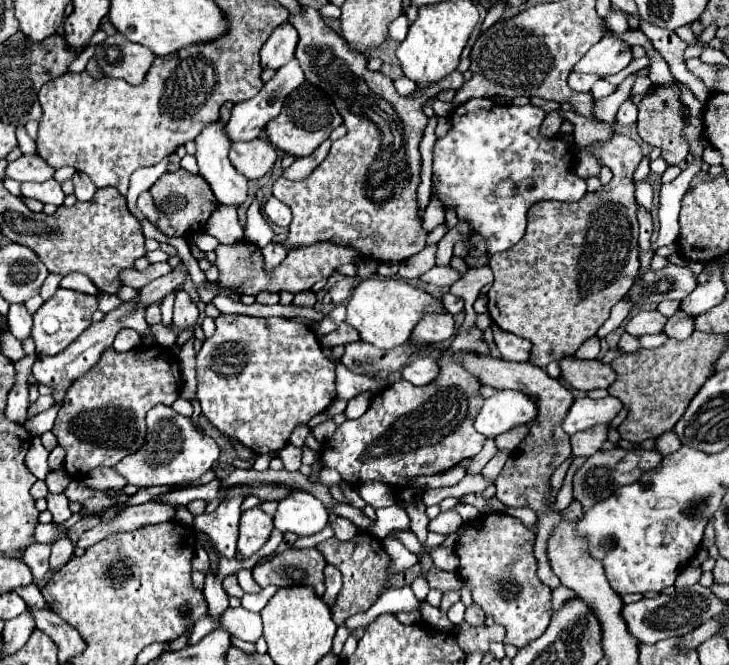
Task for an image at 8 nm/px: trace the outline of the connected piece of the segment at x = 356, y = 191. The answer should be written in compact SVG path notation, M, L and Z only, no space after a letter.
M304 8L302 14L290 16L288 20L298 30L298 50L296 58L300 60L300 68L306 74L306 80L320 86L332 98L336 110L340 112L344 126L348 128L346 136L332 142L330 154L326 160L306 178L300 182L290 182L286 178L278 178L272 186L272 192L278 200L292 208L292 222L290 222L290 236L284 240L284 246L290 250L294 246L314 244L320 240L334 240L338 244L350 244L364 256L370 256L378 262L402 262L410 256L418 254L426 246L428 232L422 226L420 204L416 200L416 190L420 186L420 140L422 132L428 124L428 116L422 112L424 104L432 94L443 90L459 90L465 79L458 70L444 76L436 84L420 84L412 96L400 96L394 88L390 76L382 72L368 70L368 58L362 52L352 50L342 36L338 36L332 28L326 26L318 10Z

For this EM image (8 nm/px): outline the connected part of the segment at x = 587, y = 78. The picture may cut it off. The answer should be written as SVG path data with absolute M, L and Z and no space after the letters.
M572 72L568 76L568 86L574 90L574 92L590 92L592 84L598 80L596 74L576 74Z

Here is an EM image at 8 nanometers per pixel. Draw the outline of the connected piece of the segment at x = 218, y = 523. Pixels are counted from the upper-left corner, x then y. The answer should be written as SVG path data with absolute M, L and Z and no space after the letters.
M248 486L236 488L230 492L214 512L204 512L194 518L194 526L204 530L216 552L222 558L236 558L236 540L238 540L238 520L240 504L248 496Z

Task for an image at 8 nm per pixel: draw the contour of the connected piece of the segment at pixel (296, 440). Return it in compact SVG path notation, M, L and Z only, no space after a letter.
M300 424L300 426L296 426L294 428L294 432L292 432L292 436L290 436L290 444L294 444L294 446L304 445L305 438L310 432L310 428L308 424Z

